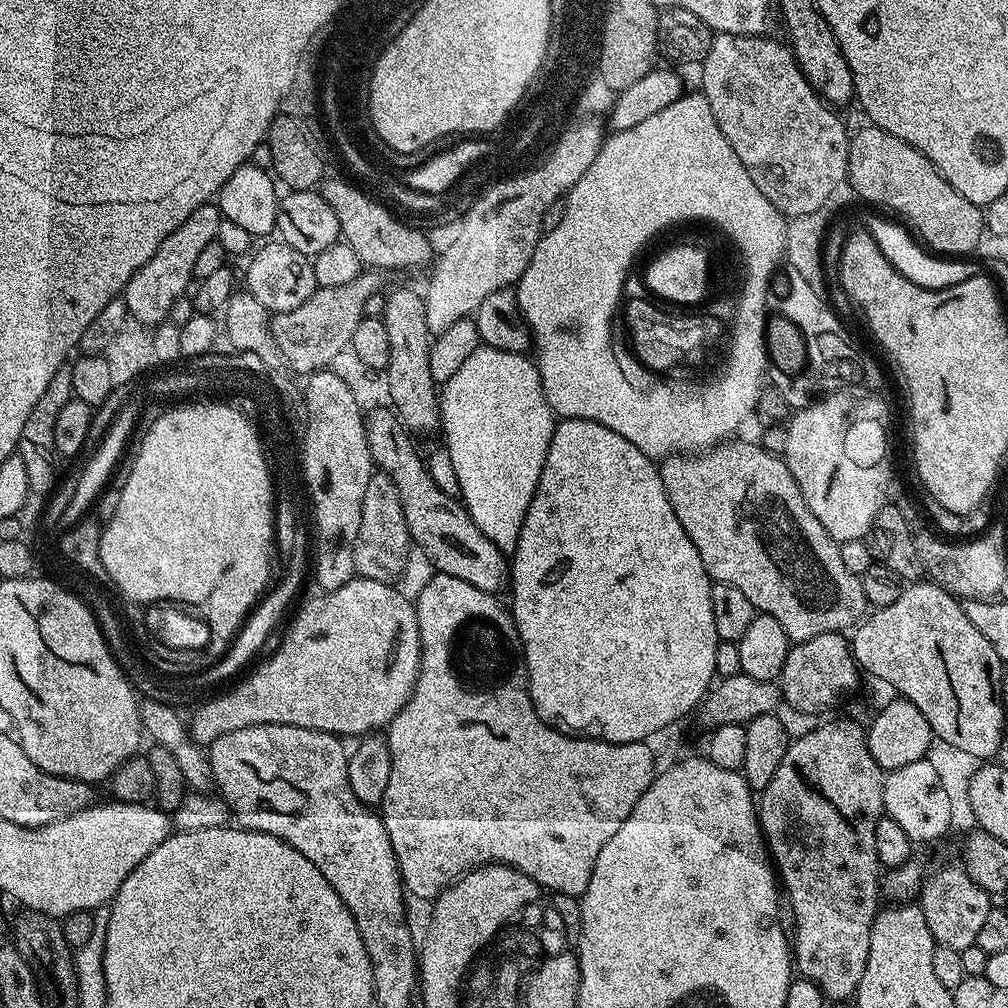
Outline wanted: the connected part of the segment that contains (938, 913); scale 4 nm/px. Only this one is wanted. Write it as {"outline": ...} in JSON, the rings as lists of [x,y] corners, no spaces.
{"outline":[[[952,864],[938,869],[937,872],[927,873],[924,883],[920,886],[918,903],[922,914],[926,914],[926,926],[930,926],[930,934],[937,945],[950,946],[959,952],[976,943],[978,929],[994,906],[993,897],[986,890],[979,888],[963,867],[956,865],[955,868]]]}

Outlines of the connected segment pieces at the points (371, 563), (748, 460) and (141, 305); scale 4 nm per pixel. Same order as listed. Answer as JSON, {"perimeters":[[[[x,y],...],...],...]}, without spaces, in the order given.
{"perimeters":[[[[373,471],[370,483],[366,485],[366,495],[362,498],[362,522],[358,522],[358,538],[354,538],[352,553],[357,577],[398,585],[400,593],[409,598],[422,594],[426,582],[430,582],[434,574],[424,551],[412,543],[398,490],[387,472]]],[[[735,440],[721,442],[715,448],[699,454],[673,454],[659,465],[662,486],[666,486],[670,506],[674,506],[674,514],[678,514],[678,522],[682,522],[682,530],[686,530],[690,542],[694,542],[708,575],[715,583],[735,586],[755,606],[757,613],[776,619],[782,625],[782,630],[786,630],[789,641],[792,642],[818,638],[818,634],[843,633],[859,624],[865,619],[870,608],[866,594],[862,590],[860,577],[846,570],[846,566],[842,563],[840,544],[825,530],[822,522],[818,522],[818,518],[810,514],[810,506],[806,506],[806,498],[802,498],[802,490],[798,490],[798,482],[794,482],[794,474],[790,474],[788,463],[777,453],[767,452],[759,443],[751,444],[748,440]]],[[[209,202],[198,206],[198,210],[194,210],[180,226],[170,233],[158,246],[158,250],[150,260],[133,274],[130,282],[124,288],[122,298],[128,307],[129,317],[133,321],[137,320],[137,325],[157,326],[165,323],[169,319],[168,311],[179,302],[180,295],[188,288],[188,283],[193,283],[194,277],[192,271],[194,270],[195,259],[198,258],[198,254],[202,252],[203,247],[210,241],[216,239],[216,231],[218,230],[221,219],[219,207],[215,203]]]]}

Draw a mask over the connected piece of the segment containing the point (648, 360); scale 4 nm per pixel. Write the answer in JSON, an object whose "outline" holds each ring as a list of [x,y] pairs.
{"outline":[[[632,300],[623,305],[622,320],[624,328],[632,339],[630,352],[649,371],[657,374],[668,374],[675,364],[680,364],[691,352],[700,352],[703,348],[712,348],[720,339],[725,339],[726,324],[716,316],[704,312],[695,316],[692,310],[670,310],[659,303],[648,300]]]}

